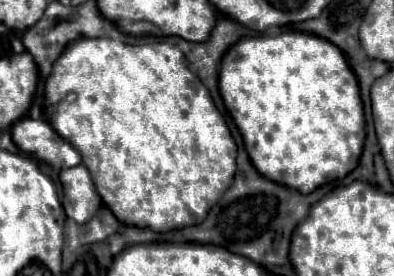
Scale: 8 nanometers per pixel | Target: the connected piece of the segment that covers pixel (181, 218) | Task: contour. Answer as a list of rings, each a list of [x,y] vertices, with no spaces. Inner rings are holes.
[[[107,37],[75,41],[55,61],[53,73],[47,79],[47,85],[45,85],[45,115],[47,115],[49,123],[51,123],[51,127],[59,133],[59,137],[65,139],[67,143],[71,143],[81,153],[83,165],[89,169],[89,173],[91,173],[91,177],[95,181],[97,193],[101,195],[103,203],[125,225],[147,227],[147,229],[157,231],[157,233],[165,233],[165,231],[181,229],[181,227],[189,227],[189,225],[199,225],[203,221],[203,215],[207,215],[211,205],[219,199],[219,195],[223,195],[223,191],[231,185],[231,179],[235,175],[237,147],[235,147],[235,141],[233,141],[221,113],[213,105],[207,87],[199,81],[199,77],[191,69],[187,69],[183,53],[175,45],[169,45],[169,43],[125,45],[121,41],[107,39]]]

